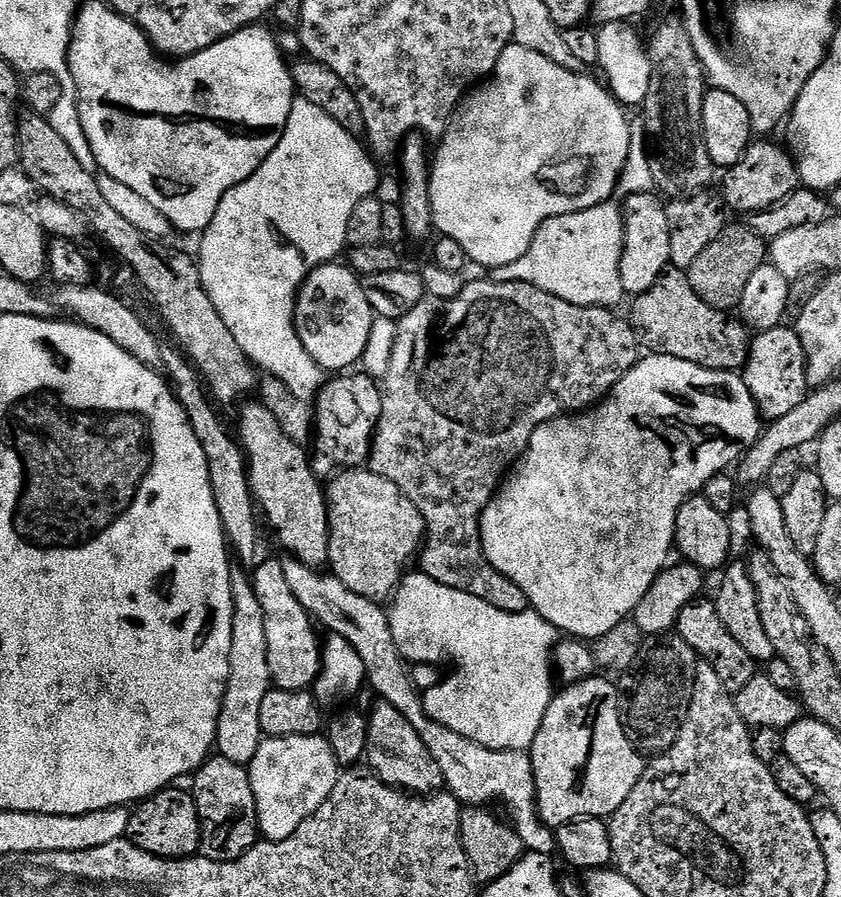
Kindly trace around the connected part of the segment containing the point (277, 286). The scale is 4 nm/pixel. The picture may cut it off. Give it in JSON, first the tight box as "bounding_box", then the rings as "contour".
{"bounding_box":[198,98,380,401],"contour":[[[297,98],[292,102],[290,118],[286,122],[286,130],[282,134],[278,146],[274,146],[274,150],[268,155],[266,162],[262,162],[262,166],[258,166],[258,170],[254,174],[250,174],[250,178],[246,178],[246,182],[234,186],[234,190],[230,190],[224,195],[222,202],[218,202],[218,210],[214,210],[214,218],[210,222],[210,226],[199,237],[198,263],[202,274],[202,286],[206,286],[206,294],[210,294],[210,302],[214,302],[218,314],[222,314],[222,322],[226,322],[226,326],[230,326],[230,334],[234,334],[238,346],[242,346],[242,350],[249,360],[261,373],[278,378],[291,393],[298,394],[298,398],[303,400],[311,401],[316,393],[324,387],[326,372],[314,362],[314,358],[310,358],[310,354],[306,354],[306,346],[302,346],[296,333],[296,296],[300,293],[304,279],[313,270],[320,267],[321,264],[333,263],[339,257],[336,255],[340,251],[342,251],[341,253],[345,251],[348,243],[346,226],[350,226],[350,214],[354,214],[354,206],[358,206],[358,202],[362,202],[362,198],[377,195],[376,187],[380,184],[380,172],[376,167],[378,167],[377,161],[373,159],[367,147],[357,137],[346,134],[346,130],[342,130],[342,126],[338,126],[338,122],[334,122],[334,118],[330,118],[330,114],[326,114],[326,110],[318,110],[318,106],[314,106],[314,102]]]}

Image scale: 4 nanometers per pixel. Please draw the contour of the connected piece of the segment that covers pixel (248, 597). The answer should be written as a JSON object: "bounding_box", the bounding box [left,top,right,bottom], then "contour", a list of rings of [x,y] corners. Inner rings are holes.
{"bounding_box":[214,566,274,766],"contour":[[[239,566],[233,567],[230,582],[232,583],[230,678],[222,710],[218,714],[214,748],[222,758],[230,758],[230,762],[247,766],[251,764],[254,754],[258,754],[258,746],[264,736],[259,712],[262,710],[262,701],[266,698],[266,694],[272,691],[274,685],[267,657],[265,615],[254,592],[249,573]]]}

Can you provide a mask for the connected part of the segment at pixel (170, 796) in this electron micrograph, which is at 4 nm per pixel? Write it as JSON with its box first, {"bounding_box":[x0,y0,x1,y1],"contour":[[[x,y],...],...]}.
{"bounding_box":[128,786,200,860],"contour":[[[169,786],[163,792],[137,803],[128,818],[128,841],[165,860],[182,860],[200,851],[200,819],[191,791]]]}

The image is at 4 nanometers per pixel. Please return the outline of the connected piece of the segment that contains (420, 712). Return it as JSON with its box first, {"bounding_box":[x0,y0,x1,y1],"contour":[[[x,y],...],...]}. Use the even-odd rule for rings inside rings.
{"bounding_box":[283,558,556,856],"contour":[[[288,558],[283,563],[286,581],[311,619],[321,629],[329,628],[329,633],[346,638],[346,642],[358,650],[362,666],[366,666],[367,687],[372,687],[380,700],[390,702],[390,706],[394,706],[394,710],[398,710],[406,717],[406,722],[418,730],[418,738],[426,742],[430,758],[434,758],[434,762],[438,762],[438,770],[442,770],[444,788],[450,795],[464,806],[492,806],[495,800],[505,800],[512,811],[511,819],[525,849],[543,856],[552,856],[556,852],[556,833],[541,822],[536,810],[536,783],[531,755],[527,751],[490,750],[434,722],[434,718],[424,712],[421,689],[416,689],[408,673],[409,665],[394,642],[388,612],[380,609],[383,607],[377,601],[362,598],[362,594],[354,594],[354,590],[346,590],[346,586],[342,586],[336,576],[311,568],[300,560]]]}

